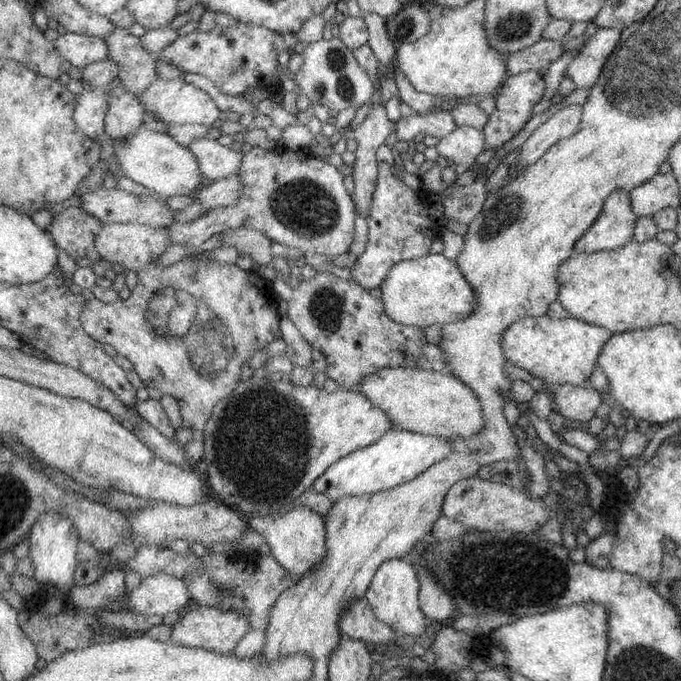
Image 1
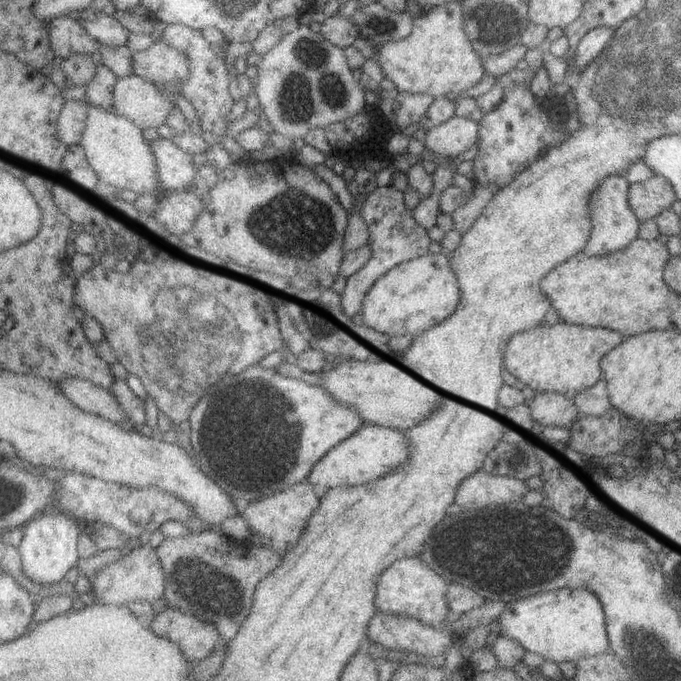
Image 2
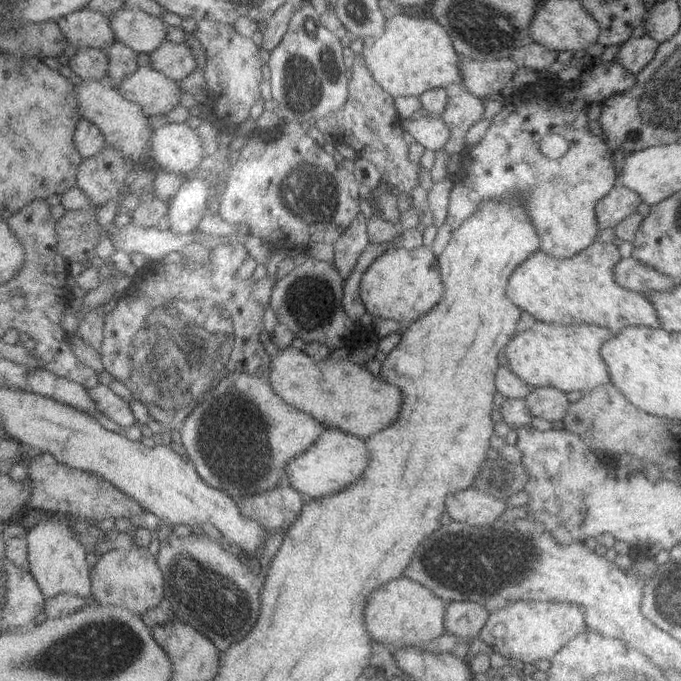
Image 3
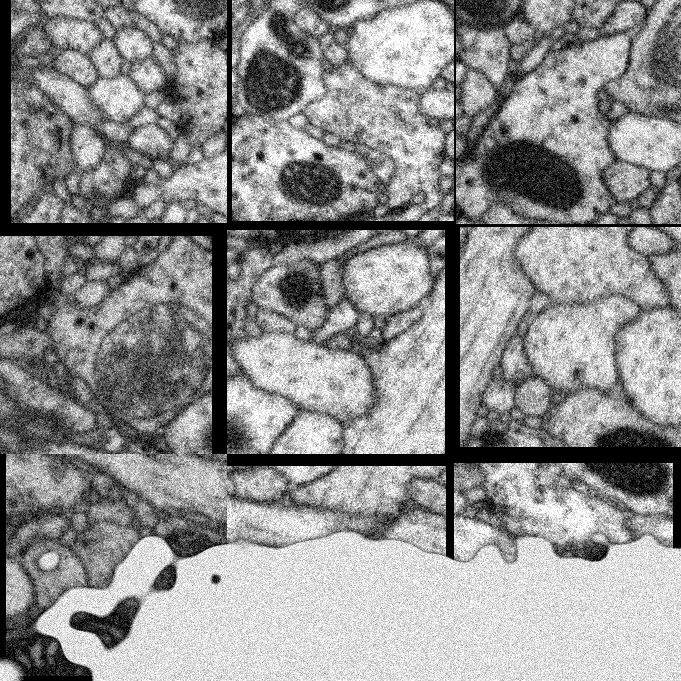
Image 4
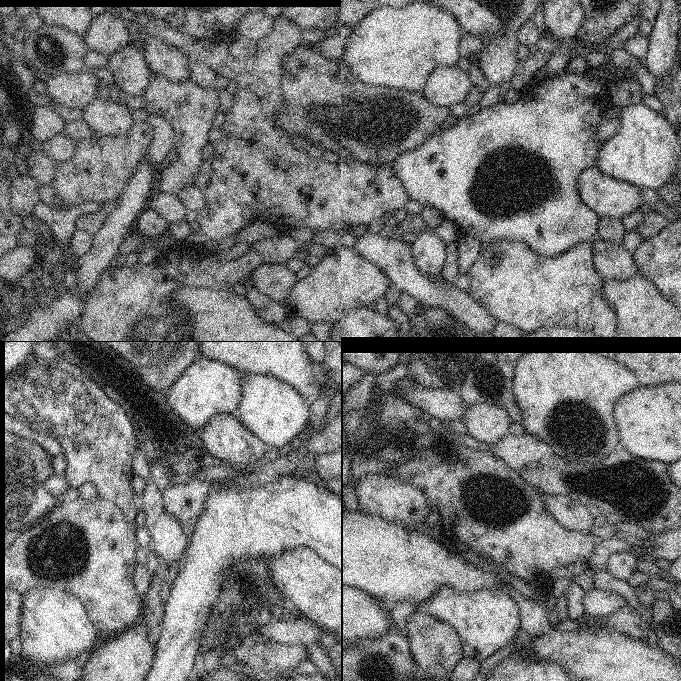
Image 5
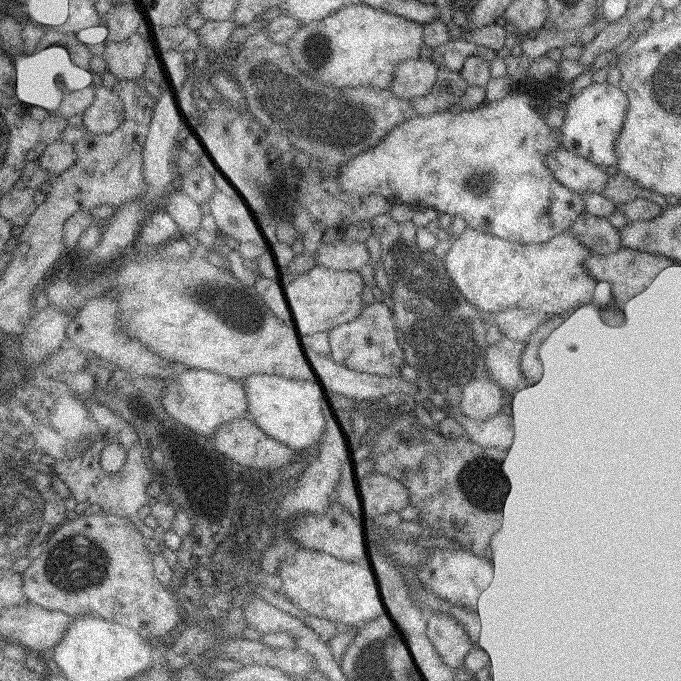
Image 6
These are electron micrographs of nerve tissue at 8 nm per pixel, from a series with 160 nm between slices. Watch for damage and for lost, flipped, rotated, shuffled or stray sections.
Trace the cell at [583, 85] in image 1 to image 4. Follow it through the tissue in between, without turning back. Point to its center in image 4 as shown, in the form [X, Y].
[630, 11]

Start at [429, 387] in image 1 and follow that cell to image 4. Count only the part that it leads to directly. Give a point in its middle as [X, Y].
[339, 383]

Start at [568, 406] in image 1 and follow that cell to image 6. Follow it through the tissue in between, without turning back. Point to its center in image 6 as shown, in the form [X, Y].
[483, 399]

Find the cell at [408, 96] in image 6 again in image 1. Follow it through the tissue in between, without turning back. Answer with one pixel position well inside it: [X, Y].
[465, 144]

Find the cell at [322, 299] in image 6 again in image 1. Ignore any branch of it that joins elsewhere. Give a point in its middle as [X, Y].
[428, 291]

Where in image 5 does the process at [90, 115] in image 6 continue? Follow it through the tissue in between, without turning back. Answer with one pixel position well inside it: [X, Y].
[107, 118]

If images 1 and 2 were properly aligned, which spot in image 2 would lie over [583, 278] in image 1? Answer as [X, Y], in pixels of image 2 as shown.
[590, 283]

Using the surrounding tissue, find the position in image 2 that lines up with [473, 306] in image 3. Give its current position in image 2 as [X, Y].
[483, 311]

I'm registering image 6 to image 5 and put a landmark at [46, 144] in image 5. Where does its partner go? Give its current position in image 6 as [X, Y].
[56, 149]

